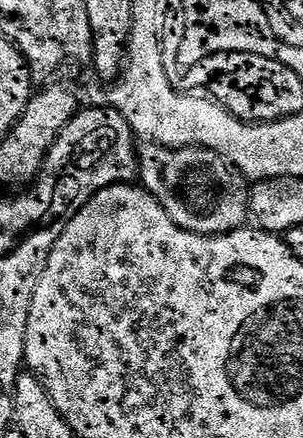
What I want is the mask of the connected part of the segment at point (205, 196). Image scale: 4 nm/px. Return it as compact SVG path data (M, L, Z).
M146 143L138 154L138 167L141 184L168 211L179 229L207 235L230 233L243 228L251 216L251 182L214 149L204 145L171 148Z

